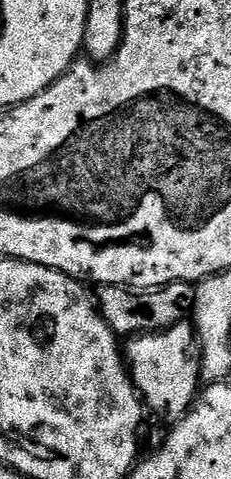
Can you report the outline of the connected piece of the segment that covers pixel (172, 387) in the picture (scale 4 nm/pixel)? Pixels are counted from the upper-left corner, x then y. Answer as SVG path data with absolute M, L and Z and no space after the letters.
M183 321L166 331L159 331L149 335L135 335L125 344L124 358L134 376L134 386L138 388L145 406L162 415L167 415L170 421L177 421L194 406L199 394L202 377L202 349L198 346L198 332L189 322Z

